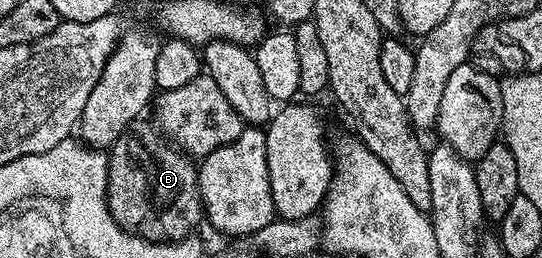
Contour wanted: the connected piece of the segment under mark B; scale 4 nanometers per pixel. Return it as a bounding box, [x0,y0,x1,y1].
[107,119,204,242]

